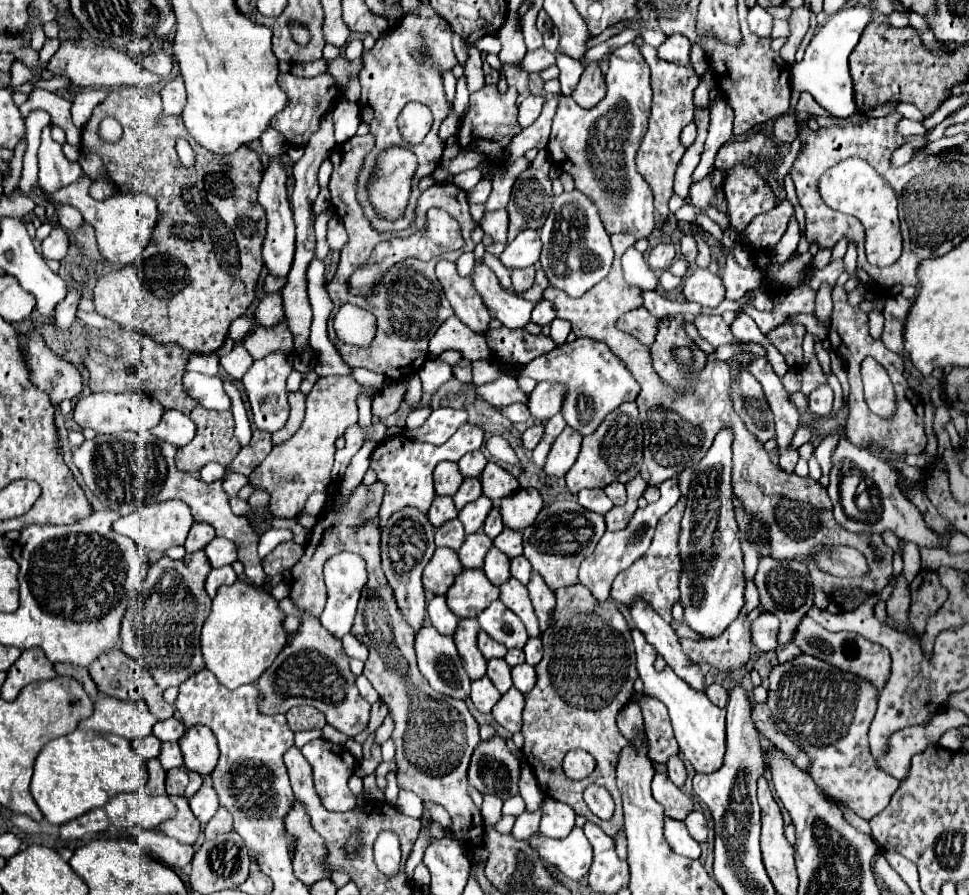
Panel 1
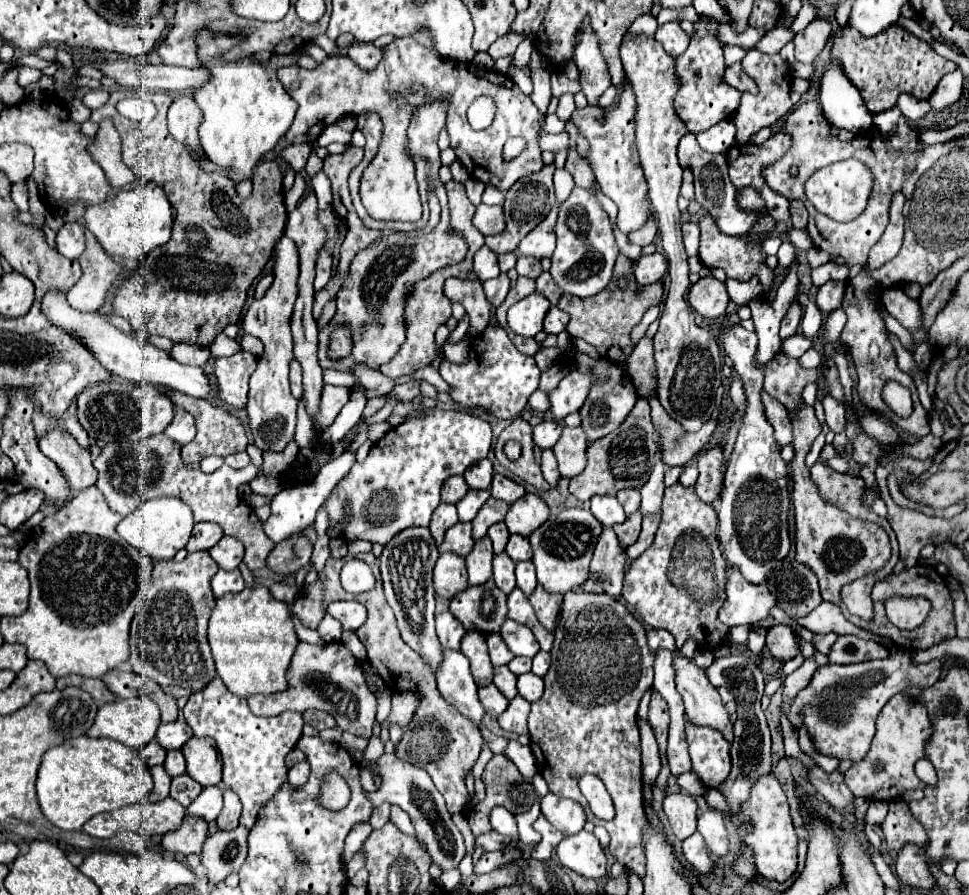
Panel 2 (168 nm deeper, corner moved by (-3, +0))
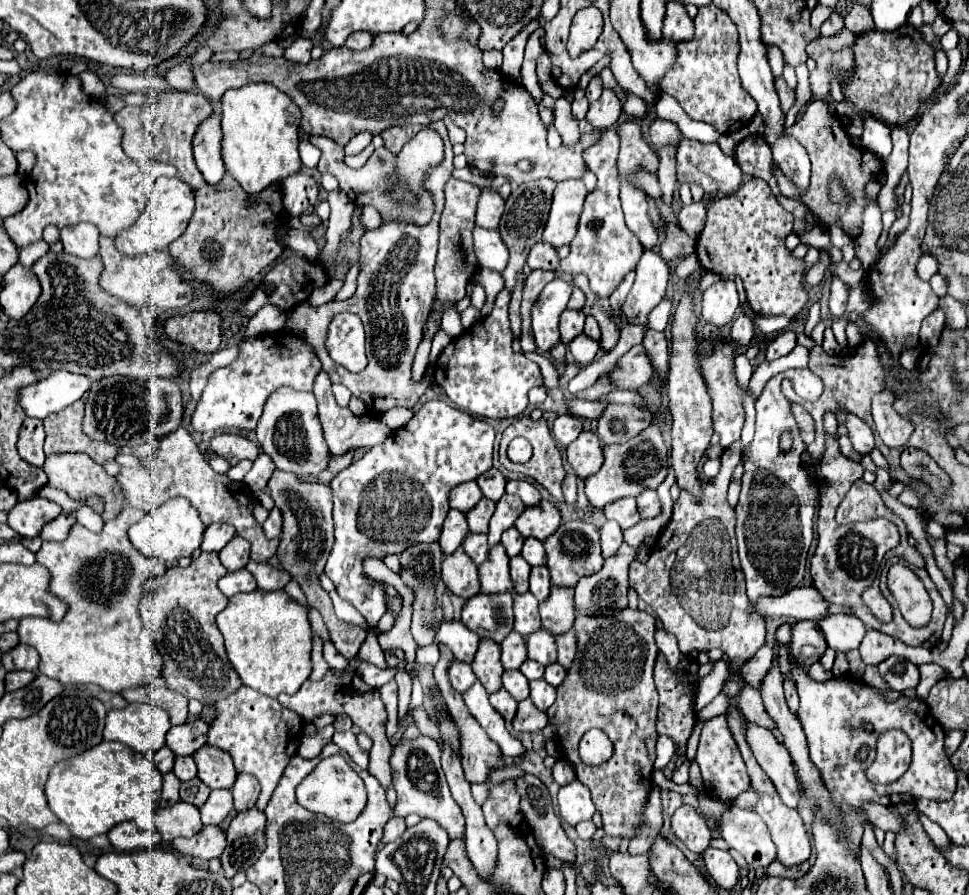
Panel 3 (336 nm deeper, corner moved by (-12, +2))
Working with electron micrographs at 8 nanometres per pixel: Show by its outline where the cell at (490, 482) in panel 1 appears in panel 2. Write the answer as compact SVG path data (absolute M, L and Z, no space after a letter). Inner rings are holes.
M494 474L492 484L490 484L490 492L492 492L492 496L494 496L494 498L504 500L504 502L508 502L508 504L516 502L518 498L522 498L522 496L526 494L524 486L516 484L514 480L506 478L504 474Z

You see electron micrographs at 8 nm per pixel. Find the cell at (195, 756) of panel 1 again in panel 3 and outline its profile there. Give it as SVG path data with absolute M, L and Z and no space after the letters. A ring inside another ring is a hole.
M205 744L205 748L199 748L193 754L193 760L197 764L197 778L211 790L233 786L237 770L233 768L233 760L229 760L227 752Z

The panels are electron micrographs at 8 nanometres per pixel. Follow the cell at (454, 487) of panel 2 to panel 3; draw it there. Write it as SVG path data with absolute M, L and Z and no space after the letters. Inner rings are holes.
M469 482L469 484L461 484L461 486L455 486L451 496L449 496L449 506L467 514L473 506L477 506L477 502L483 498L479 486L475 482Z

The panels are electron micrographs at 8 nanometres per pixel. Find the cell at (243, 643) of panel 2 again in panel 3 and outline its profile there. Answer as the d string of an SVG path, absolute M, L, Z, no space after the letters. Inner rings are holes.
M283 590L237 594L229 606L217 616L217 626L225 638L225 648L241 682L263 696L277 698L279 694L293 694L309 678L313 630L307 606L289 598Z

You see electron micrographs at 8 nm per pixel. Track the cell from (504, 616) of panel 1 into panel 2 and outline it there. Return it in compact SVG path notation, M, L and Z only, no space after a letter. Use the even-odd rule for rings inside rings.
M510 618L504 620L504 624L500 628L500 636L502 636L502 640L506 642L506 646L510 648L510 652L514 656L534 658L534 654L540 650L532 630L528 630L528 626L518 624L518 622L510 620Z

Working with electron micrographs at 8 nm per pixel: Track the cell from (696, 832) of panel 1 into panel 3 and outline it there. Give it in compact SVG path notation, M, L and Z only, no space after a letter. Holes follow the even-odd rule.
M729 806L721 818L721 834L747 860L749 868L767 868L777 858L769 830L755 812Z

